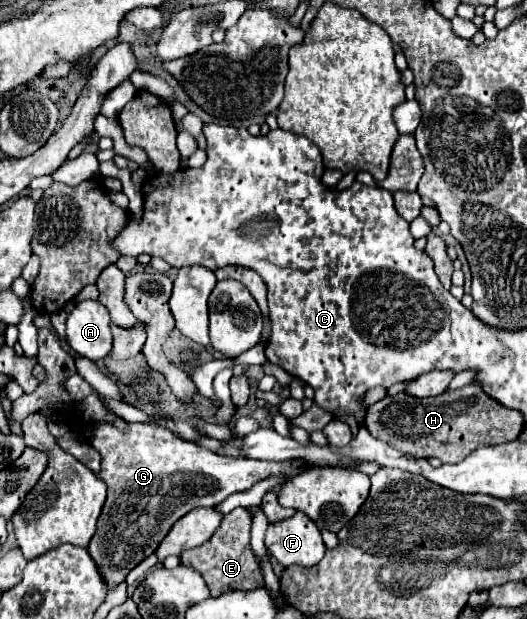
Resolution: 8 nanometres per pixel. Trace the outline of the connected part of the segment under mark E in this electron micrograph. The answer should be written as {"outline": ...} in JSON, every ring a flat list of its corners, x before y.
{"outline":[[235,508,233,512,225,514,221,526,215,530,215,534,201,546,185,550,179,558,181,564,195,568,203,580,207,582,211,596,221,596,229,590,257,590,263,588,263,572,261,562,251,550,249,544,249,532,251,532,251,514,247,508]]}

